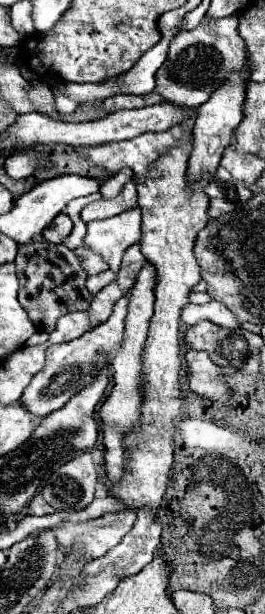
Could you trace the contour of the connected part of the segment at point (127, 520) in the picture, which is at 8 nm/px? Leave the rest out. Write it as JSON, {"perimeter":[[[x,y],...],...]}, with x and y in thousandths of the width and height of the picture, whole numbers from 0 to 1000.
{"perimeter":[[[430,834],[392,837],[377,844],[347,844],[332,850],[234,850],[196,860],[226,896],[249,902],[249,893],[279,886],[279,879],[309,879],[325,893],[325,912],[355,912],[392,906],[415,893],[430,893],[453,876],[468,876],[513,847],[506,834]]]}

